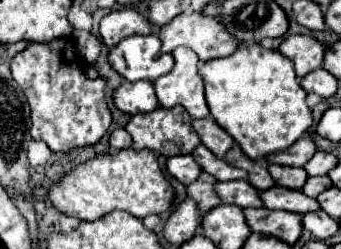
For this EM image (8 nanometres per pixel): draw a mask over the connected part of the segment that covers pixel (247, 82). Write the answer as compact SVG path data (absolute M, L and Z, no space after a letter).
M262 45L252 47L238 47L234 55L224 59L214 59L200 65L200 75L206 83L206 103L214 121L232 135L232 139L240 145L240 149L250 159L262 159L272 153L286 151L294 145L312 125L312 111L306 105L306 91L300 87L294 75L294 63L284 57L280 51L264 49Z

